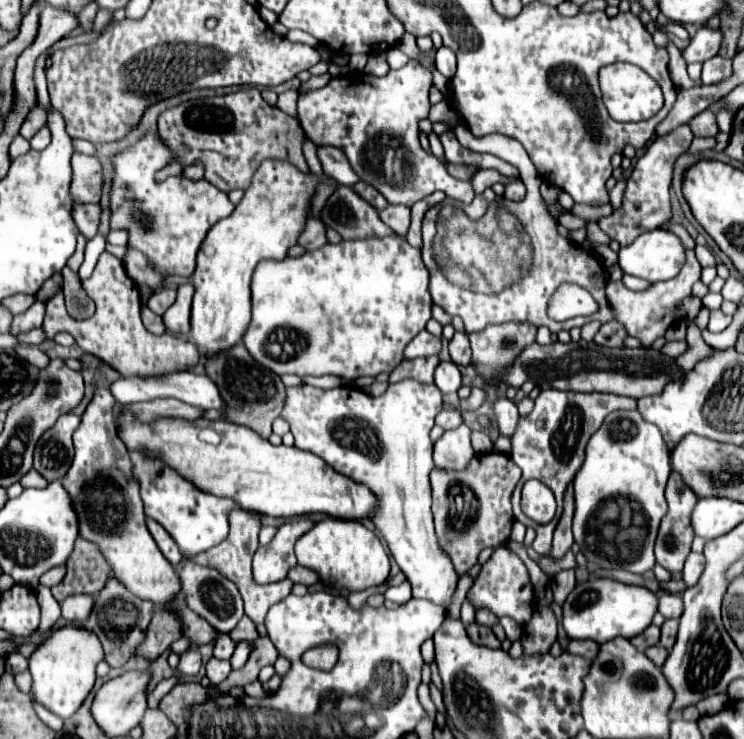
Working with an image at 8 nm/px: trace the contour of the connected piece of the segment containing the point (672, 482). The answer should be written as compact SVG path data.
M671 472L667 488L665 488L665 498L667 498L667 514L661 520L659 526L659 534L657 534L657 542L655 542L655 556L657 556L657 564L661 564L665 570L669 572L681 572L683 564L691 552L691 542L693 542L693 528L691 528L691 508L695 508L695 492L683 482L681 474Z

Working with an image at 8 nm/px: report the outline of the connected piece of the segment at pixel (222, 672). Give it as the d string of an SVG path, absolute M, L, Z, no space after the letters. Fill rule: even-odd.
M211 658L211 660L205 664L205 668L207 668L207 678L211 680L211 684L223 682L223 680L229 676L229 672L231 672L229 660L217 660L217 658Z

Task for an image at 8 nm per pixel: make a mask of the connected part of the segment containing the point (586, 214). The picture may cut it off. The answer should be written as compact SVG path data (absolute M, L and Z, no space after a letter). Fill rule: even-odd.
M574 204L570 209L570 213L584 220L598 221L602 217L609 216L613 212L611 204L605 204L600 207L592 207L586 204Z

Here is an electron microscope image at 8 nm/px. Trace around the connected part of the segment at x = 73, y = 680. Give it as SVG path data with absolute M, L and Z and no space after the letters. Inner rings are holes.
M81 626L57 628L29 658L29 672L33 676L31 698L59 718L71 718L91 692L95 684L95 666L101 658L103 648L95 634L83 630Z

